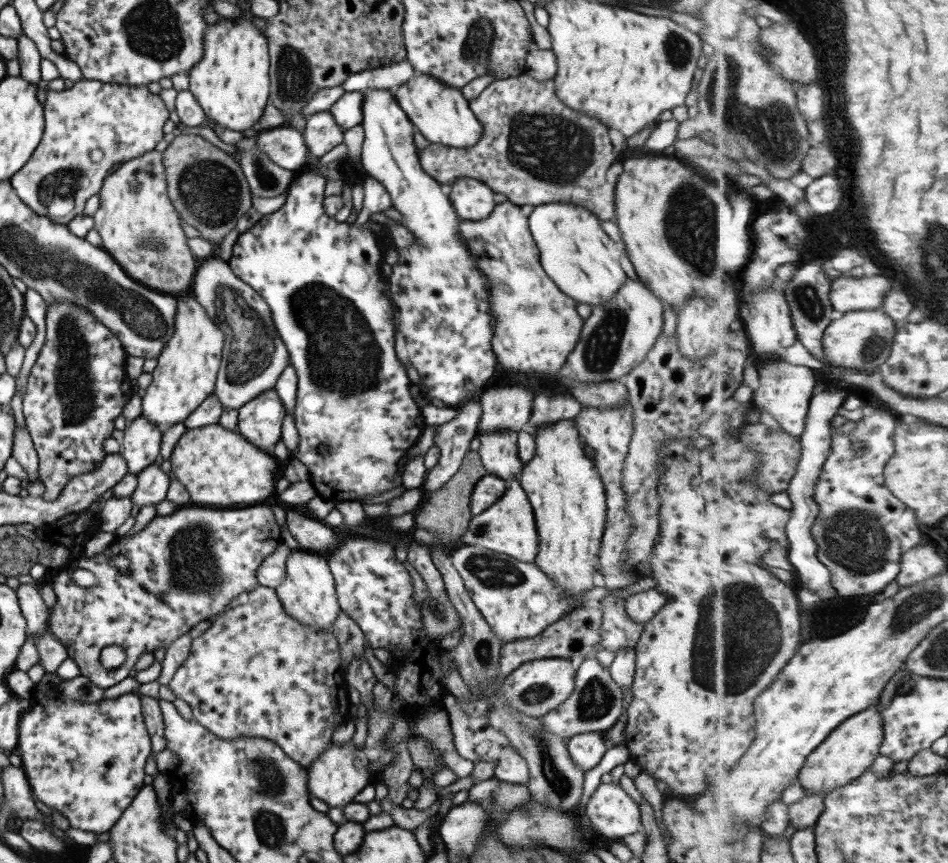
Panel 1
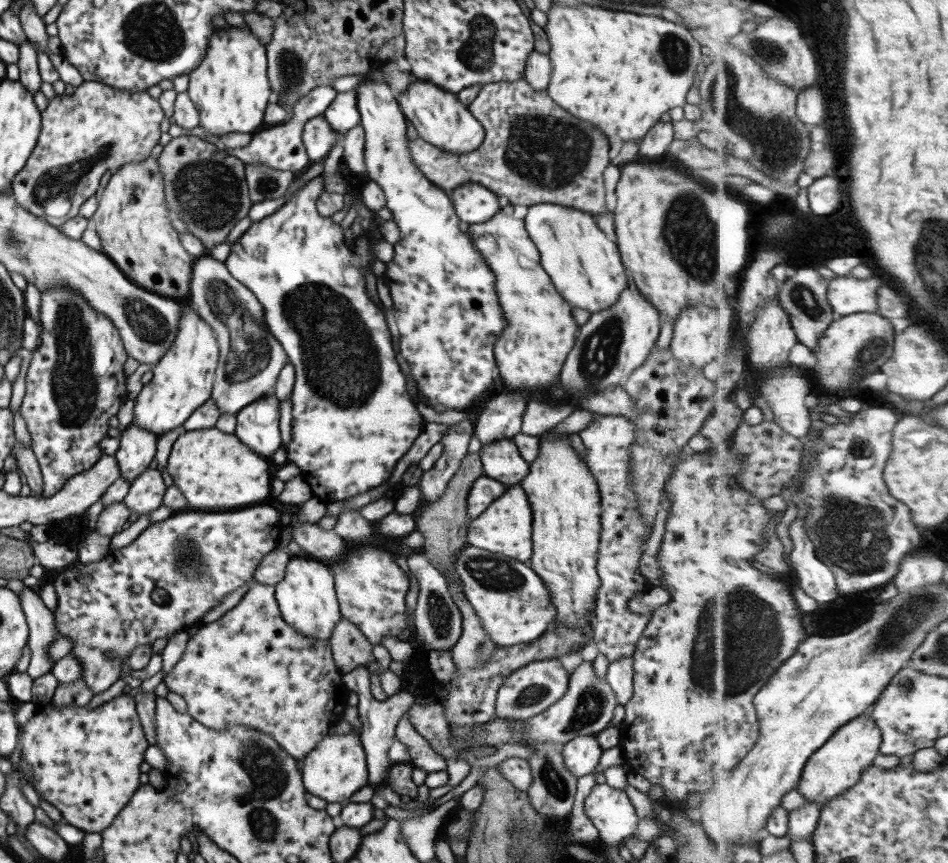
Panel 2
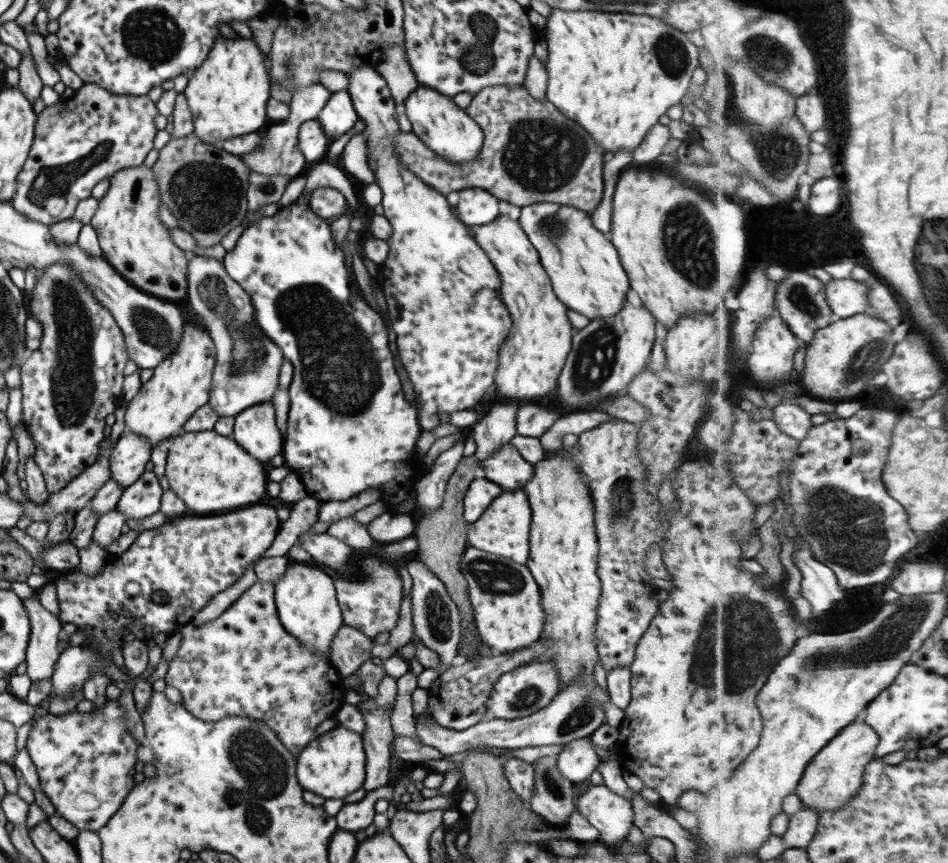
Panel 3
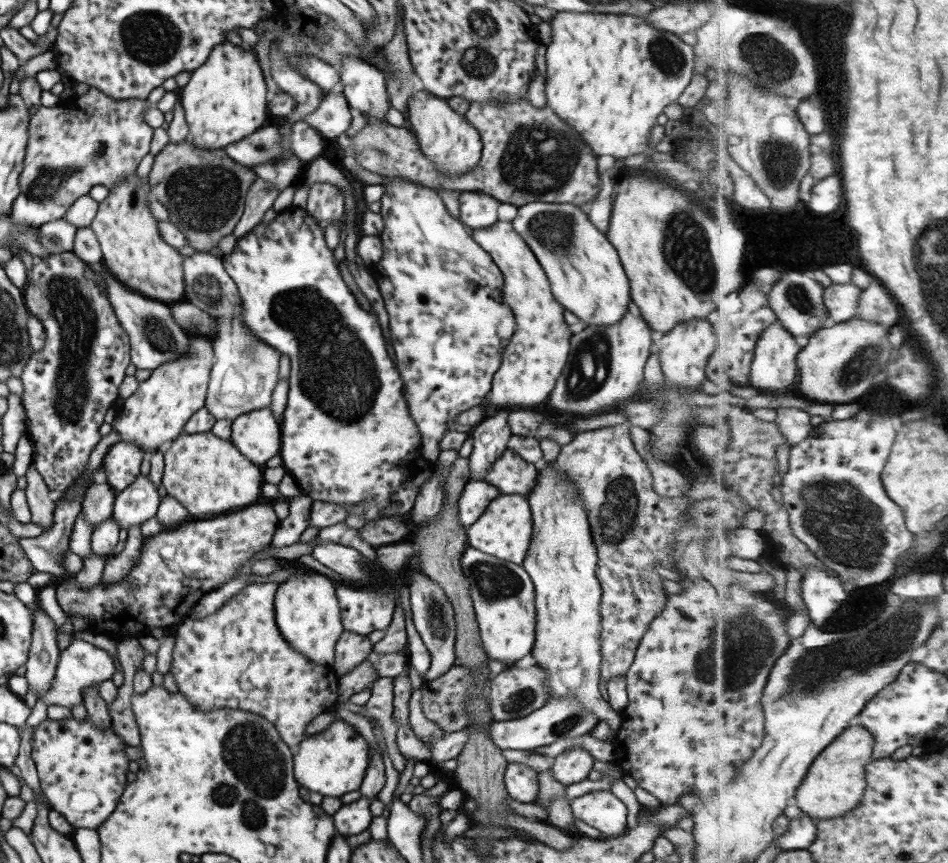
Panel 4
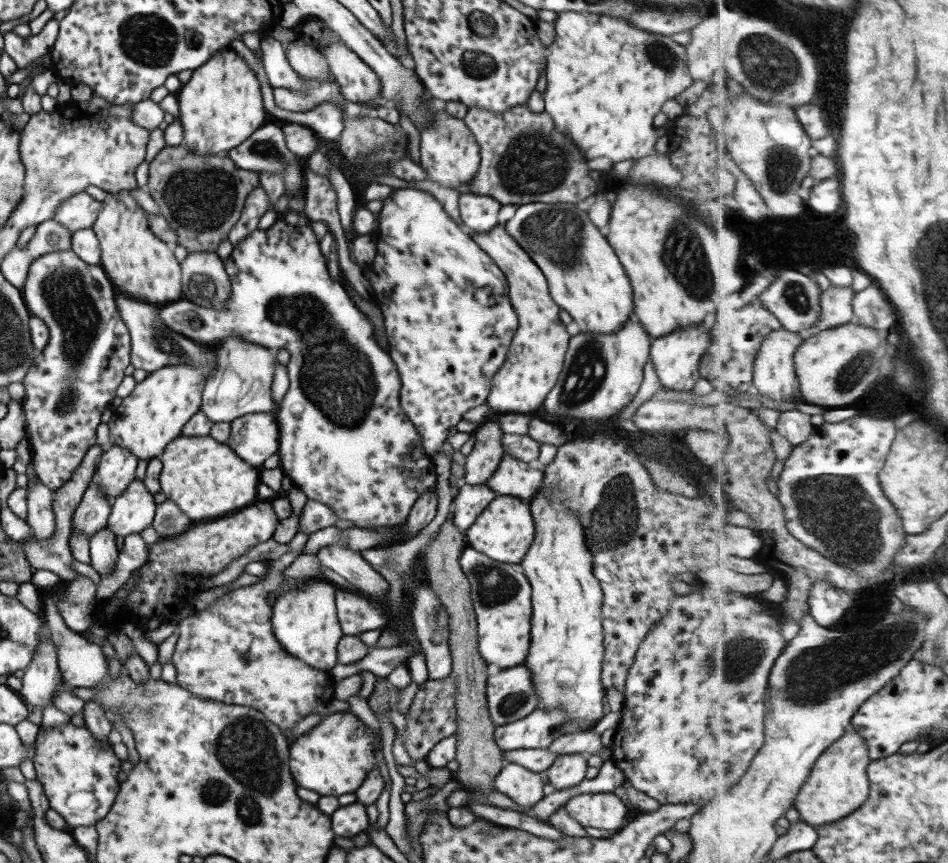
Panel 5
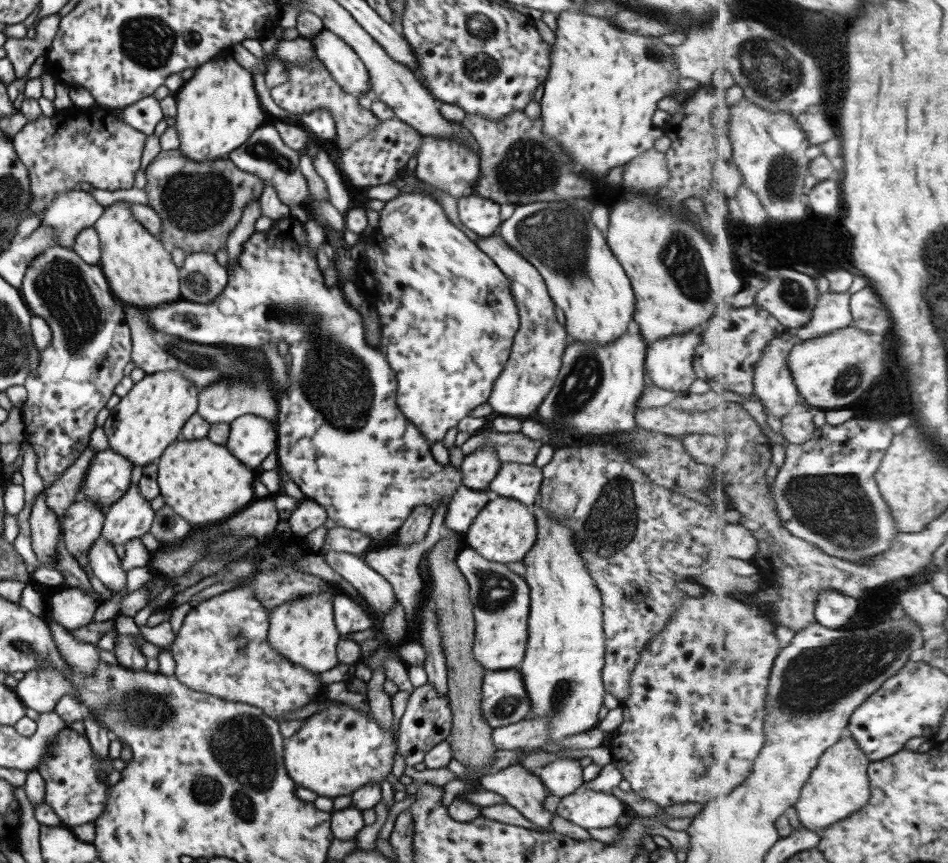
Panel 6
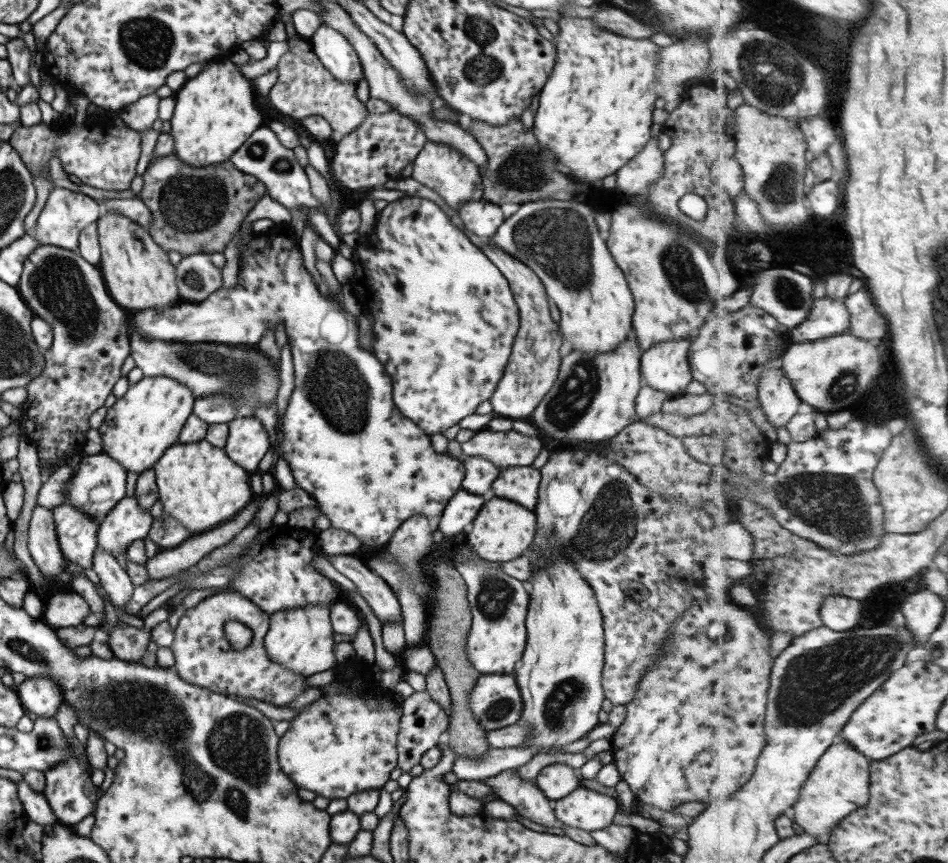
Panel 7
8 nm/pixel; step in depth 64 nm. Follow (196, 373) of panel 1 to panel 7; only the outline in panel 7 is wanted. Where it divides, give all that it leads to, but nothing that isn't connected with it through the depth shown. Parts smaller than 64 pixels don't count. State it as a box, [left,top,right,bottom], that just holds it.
[97,377,194,474]

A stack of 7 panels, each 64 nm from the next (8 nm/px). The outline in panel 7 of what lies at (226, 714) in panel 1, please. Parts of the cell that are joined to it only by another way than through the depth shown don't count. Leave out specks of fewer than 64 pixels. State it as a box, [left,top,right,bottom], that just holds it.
[170,590,309,707]

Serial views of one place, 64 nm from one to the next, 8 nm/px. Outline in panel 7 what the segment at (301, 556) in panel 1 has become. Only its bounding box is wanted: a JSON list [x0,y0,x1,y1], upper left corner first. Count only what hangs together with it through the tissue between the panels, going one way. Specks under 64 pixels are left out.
[263,604,336,677]

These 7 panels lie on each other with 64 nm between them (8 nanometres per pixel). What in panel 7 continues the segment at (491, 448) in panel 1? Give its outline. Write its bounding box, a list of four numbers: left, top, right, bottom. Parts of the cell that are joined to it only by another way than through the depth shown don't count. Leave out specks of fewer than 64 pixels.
[491,466,540,511]

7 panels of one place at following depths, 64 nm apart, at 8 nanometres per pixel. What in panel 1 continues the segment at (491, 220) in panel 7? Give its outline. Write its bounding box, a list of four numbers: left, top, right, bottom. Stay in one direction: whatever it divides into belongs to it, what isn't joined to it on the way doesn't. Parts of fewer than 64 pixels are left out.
[448,178,496,220]

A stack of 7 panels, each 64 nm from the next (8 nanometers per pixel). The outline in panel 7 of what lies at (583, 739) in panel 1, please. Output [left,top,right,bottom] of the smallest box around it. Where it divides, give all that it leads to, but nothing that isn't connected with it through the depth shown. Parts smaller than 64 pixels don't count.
[533,763,579,800]

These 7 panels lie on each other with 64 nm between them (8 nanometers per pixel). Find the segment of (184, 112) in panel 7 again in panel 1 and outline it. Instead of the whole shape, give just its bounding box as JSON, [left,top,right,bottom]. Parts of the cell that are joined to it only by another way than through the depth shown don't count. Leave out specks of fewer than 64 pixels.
[188,11,269,132]

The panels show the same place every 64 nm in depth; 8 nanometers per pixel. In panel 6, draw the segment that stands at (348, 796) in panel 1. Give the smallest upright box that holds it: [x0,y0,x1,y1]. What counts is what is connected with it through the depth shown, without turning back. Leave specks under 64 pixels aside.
[283,701,395,797]

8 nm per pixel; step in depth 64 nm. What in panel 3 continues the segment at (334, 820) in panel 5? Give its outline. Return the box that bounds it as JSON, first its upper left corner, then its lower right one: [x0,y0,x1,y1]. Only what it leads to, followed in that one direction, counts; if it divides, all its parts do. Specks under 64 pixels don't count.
[333,785,393,833]

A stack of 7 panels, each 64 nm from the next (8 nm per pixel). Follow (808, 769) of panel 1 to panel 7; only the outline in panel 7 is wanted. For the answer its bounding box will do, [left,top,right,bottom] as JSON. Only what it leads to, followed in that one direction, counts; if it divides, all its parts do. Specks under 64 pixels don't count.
[795,740,873,843]

